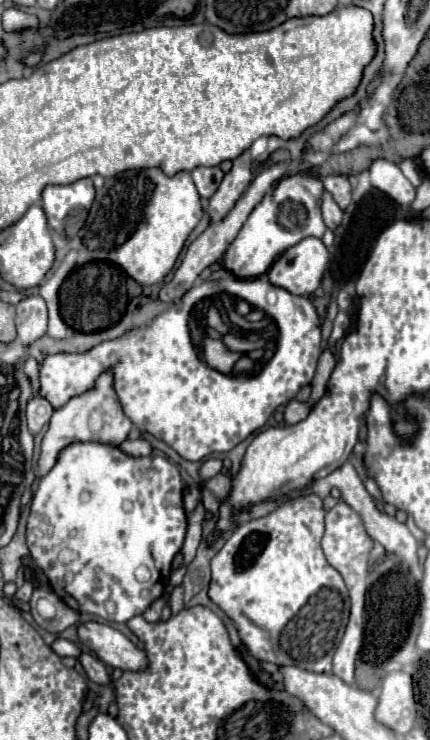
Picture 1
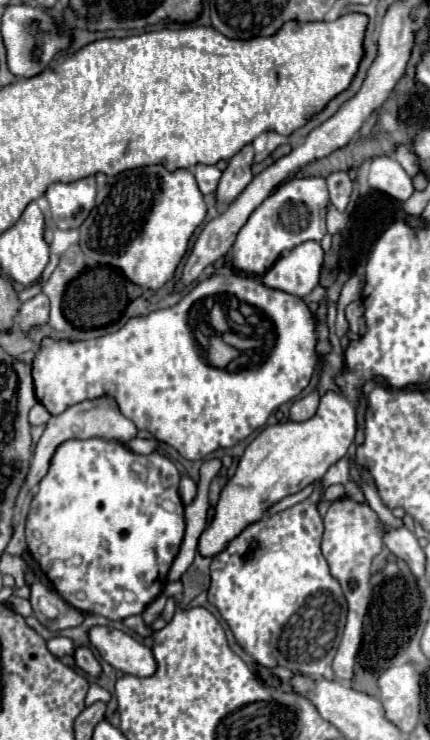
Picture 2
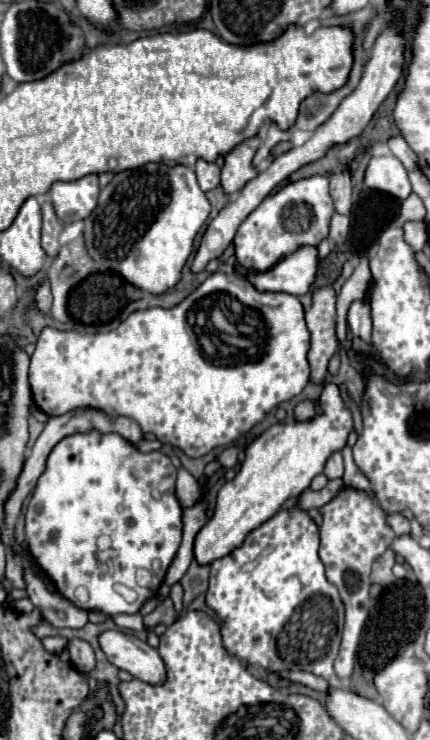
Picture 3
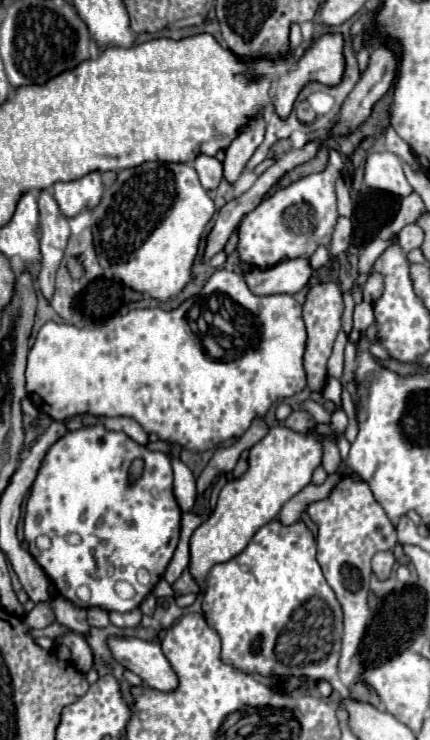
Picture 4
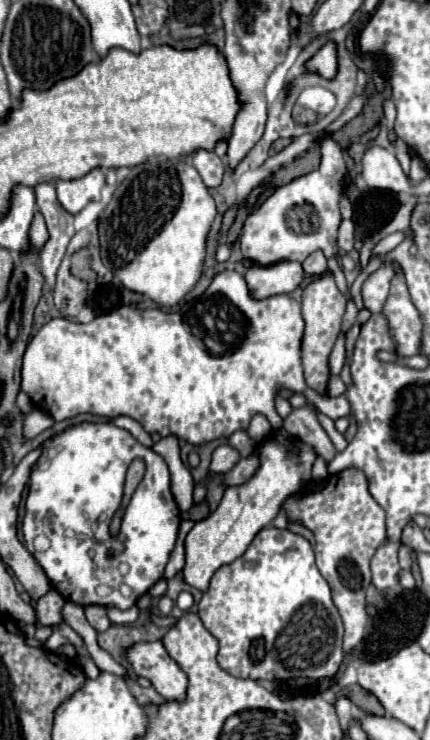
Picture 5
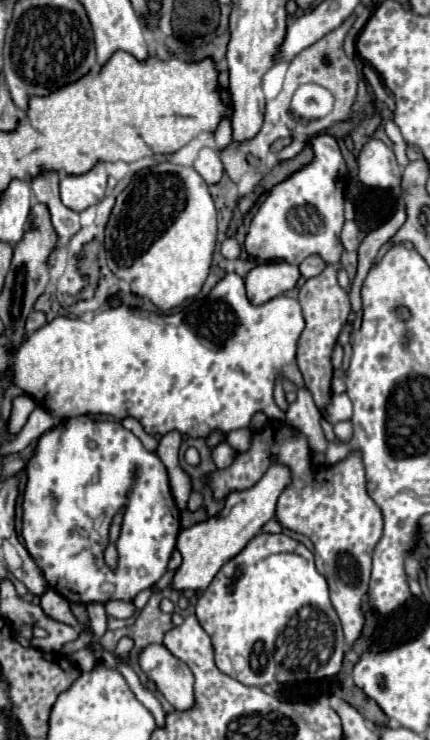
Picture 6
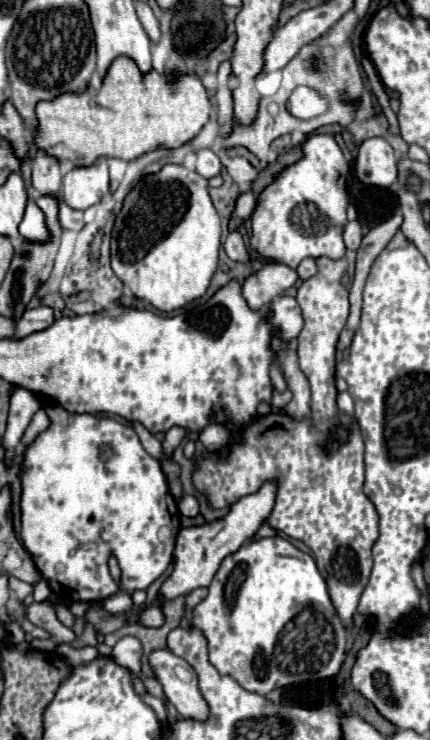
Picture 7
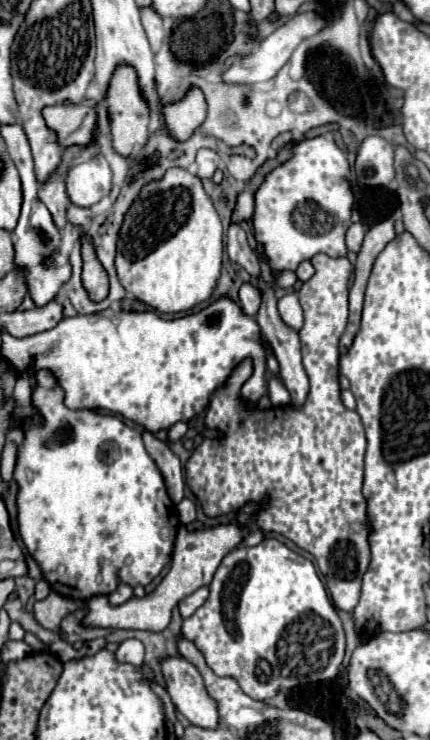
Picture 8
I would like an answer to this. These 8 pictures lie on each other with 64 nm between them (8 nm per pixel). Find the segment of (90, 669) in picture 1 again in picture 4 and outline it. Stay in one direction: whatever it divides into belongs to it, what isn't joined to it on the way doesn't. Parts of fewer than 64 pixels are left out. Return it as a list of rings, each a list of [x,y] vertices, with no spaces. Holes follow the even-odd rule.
[[[68,632],[66,636],[62,638],[56,638],[56,644],[64,644],[70,648],[72,652],[72,664],[82,672],[86,674],[92,664],[94,664],[94,656],[92,656],[92,650],[88,646],[88,642],[84,640],[84,636],[76,634],[76,632]]]

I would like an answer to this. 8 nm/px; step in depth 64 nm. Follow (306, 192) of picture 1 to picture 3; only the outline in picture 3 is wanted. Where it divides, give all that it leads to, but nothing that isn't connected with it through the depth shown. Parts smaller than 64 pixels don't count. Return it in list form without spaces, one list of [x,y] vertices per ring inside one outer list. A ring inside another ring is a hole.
[[[310,176],[298,182],[288,182],[278,192],[270,194],[238,228],[234,238],[234,252],[240,266],[254,272],[266,272],[282,256],[292,254],[304,244],[318,246],[320,240],[328,238],[330,216],[334,204],[328,192],[328,176]]]

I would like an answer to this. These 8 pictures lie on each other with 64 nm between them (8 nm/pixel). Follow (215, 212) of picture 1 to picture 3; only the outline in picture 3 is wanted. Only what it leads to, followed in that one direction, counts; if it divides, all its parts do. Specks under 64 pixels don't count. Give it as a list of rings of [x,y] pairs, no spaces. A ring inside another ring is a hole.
[[[258,136],[244,140],[230,154],[226,154],[226,162],[222,168],[220,186],[226,196],[234,196],[242,190],[252,178],[257,176],[257,169],[252,165],[252,158],[258,150]]]

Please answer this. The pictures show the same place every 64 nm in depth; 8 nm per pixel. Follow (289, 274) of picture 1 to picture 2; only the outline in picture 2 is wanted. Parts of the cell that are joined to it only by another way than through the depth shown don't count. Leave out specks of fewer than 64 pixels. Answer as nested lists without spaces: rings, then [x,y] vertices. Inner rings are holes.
[[[302,242],[288,254],[282,254],[282,258],[272,266],[272,270],[262,276],[262,284],[302,298],[318,286],[322,264],[324,250],[320,242]]]

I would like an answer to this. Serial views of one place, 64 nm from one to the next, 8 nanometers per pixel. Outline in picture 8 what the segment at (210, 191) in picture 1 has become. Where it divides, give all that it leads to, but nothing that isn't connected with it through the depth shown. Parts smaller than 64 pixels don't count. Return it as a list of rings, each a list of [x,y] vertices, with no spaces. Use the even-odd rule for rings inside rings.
[[[202,148],[202,150],[196,154],[196,164],[198,164],[198,176],[200,176],[202,180],[206,180],[206,178],[212,178],[212,174],[218,170],[220,158],[216,156],[214,150]]]

